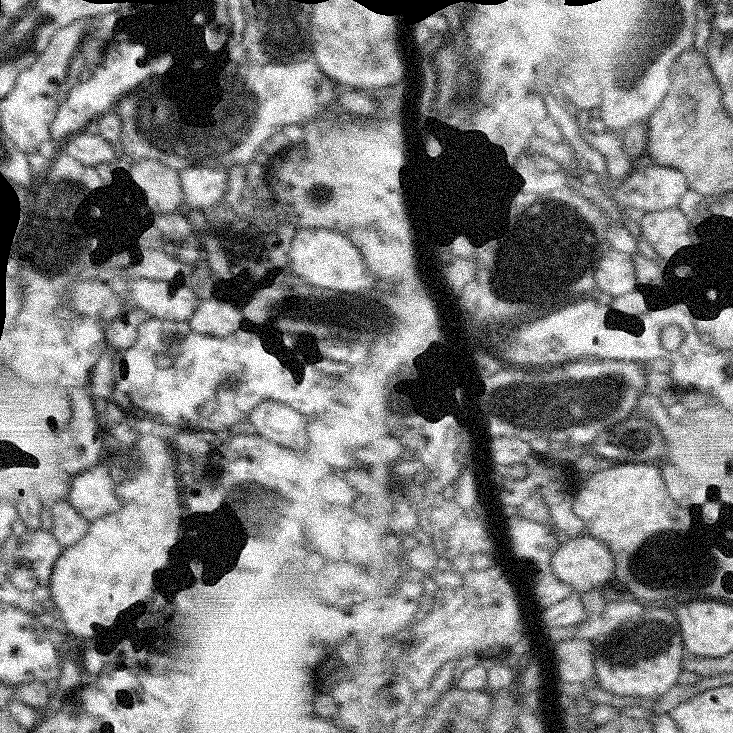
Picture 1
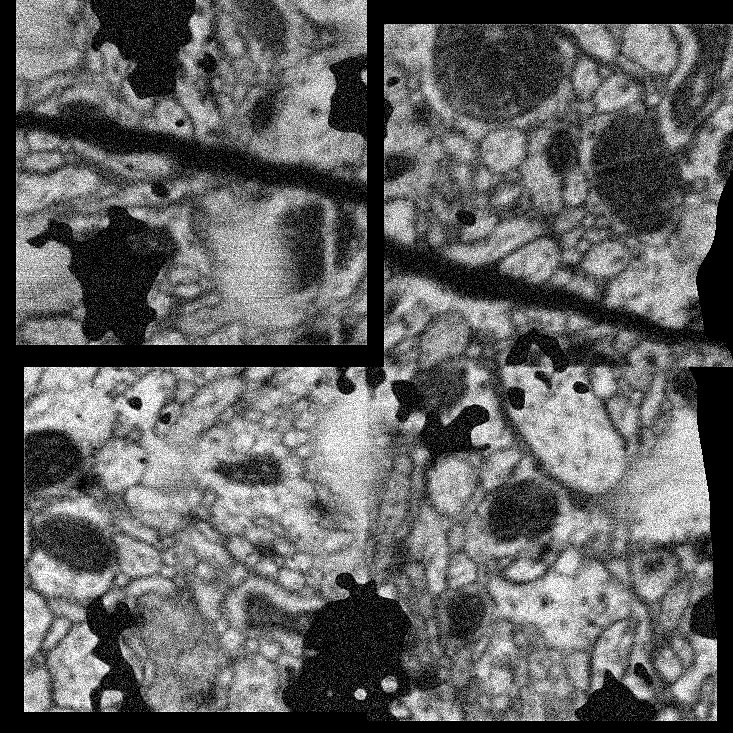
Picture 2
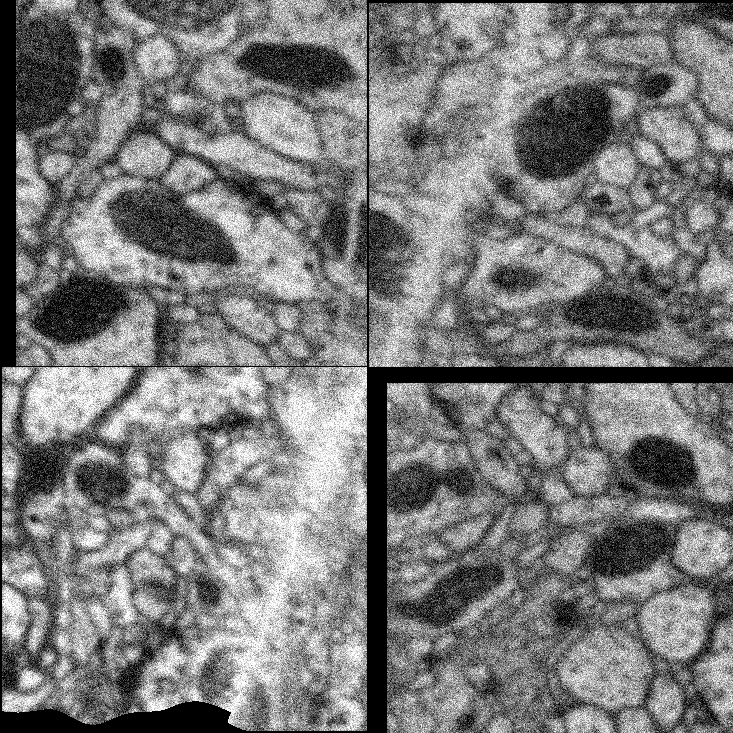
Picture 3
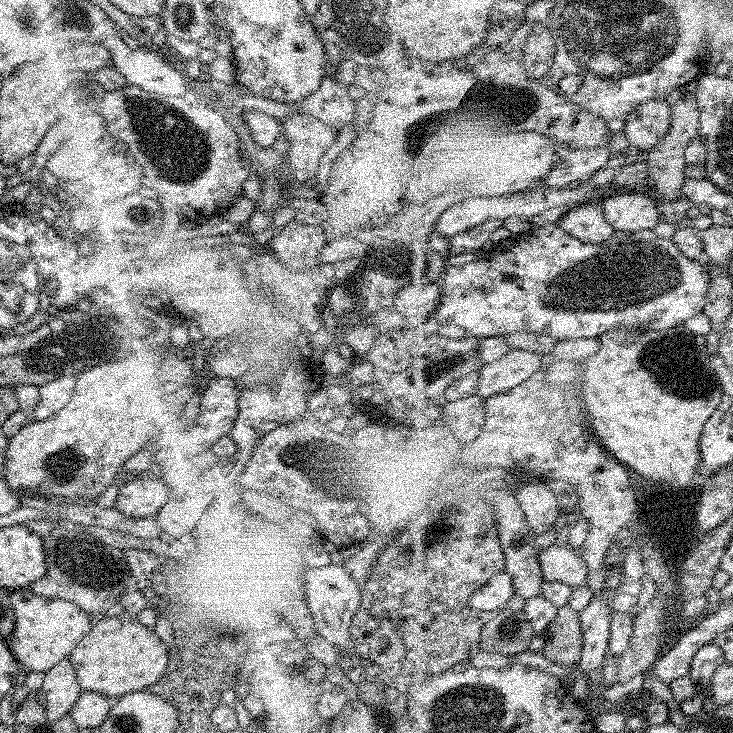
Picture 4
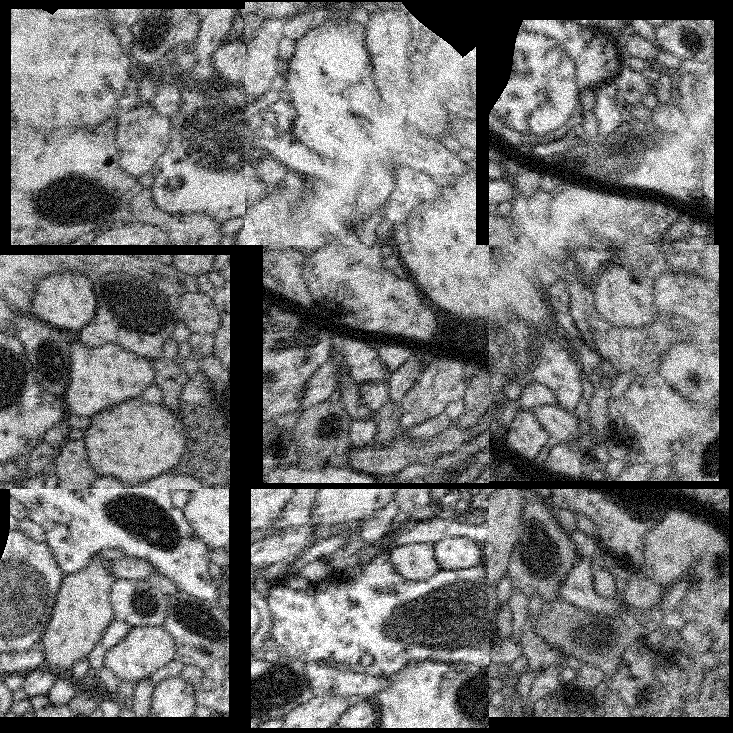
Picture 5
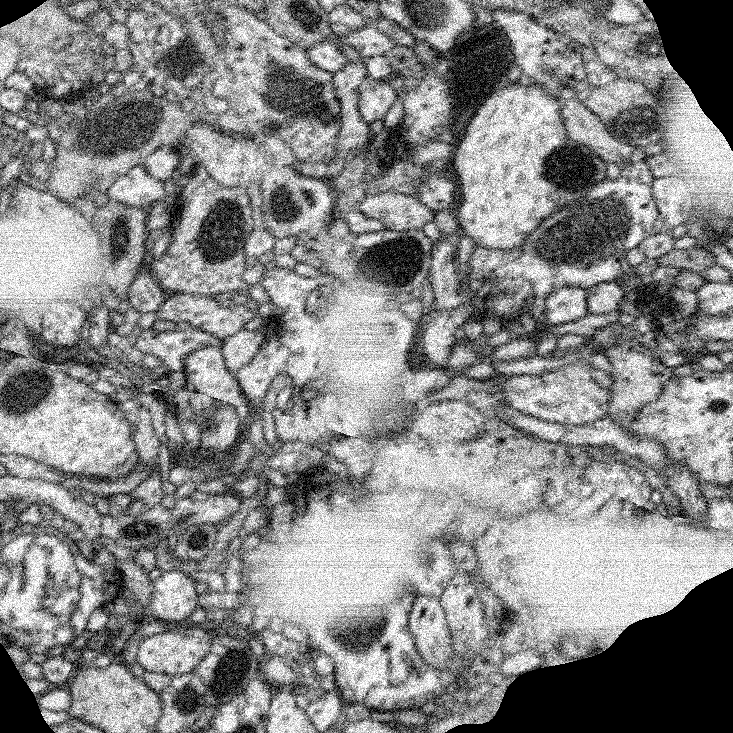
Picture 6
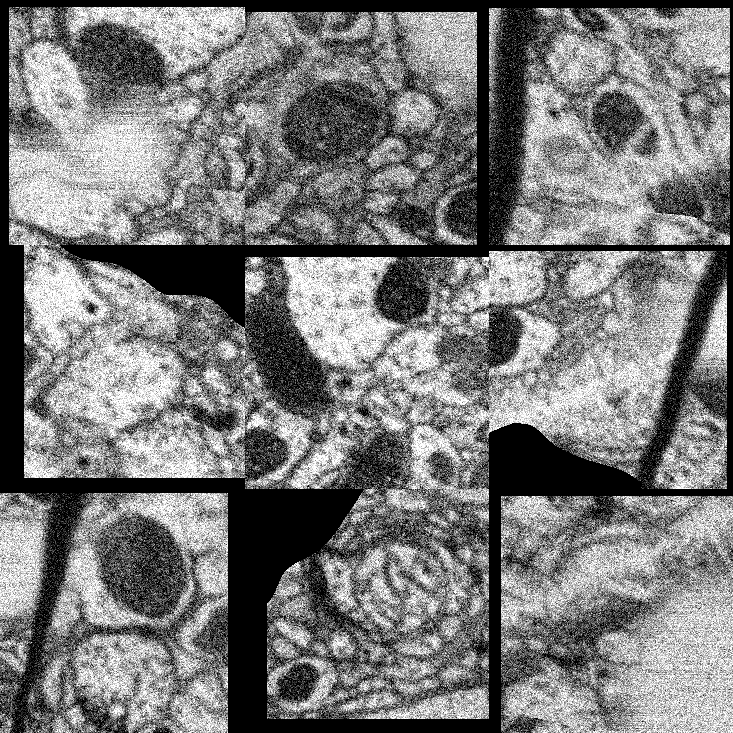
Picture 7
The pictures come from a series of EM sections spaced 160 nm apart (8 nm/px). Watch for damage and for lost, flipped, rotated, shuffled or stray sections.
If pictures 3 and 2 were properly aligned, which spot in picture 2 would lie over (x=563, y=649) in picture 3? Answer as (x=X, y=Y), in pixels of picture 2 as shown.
(x=137, y=654)

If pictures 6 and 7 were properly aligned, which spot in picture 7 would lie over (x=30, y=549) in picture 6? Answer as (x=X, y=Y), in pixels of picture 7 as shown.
(x=399, y=615)

